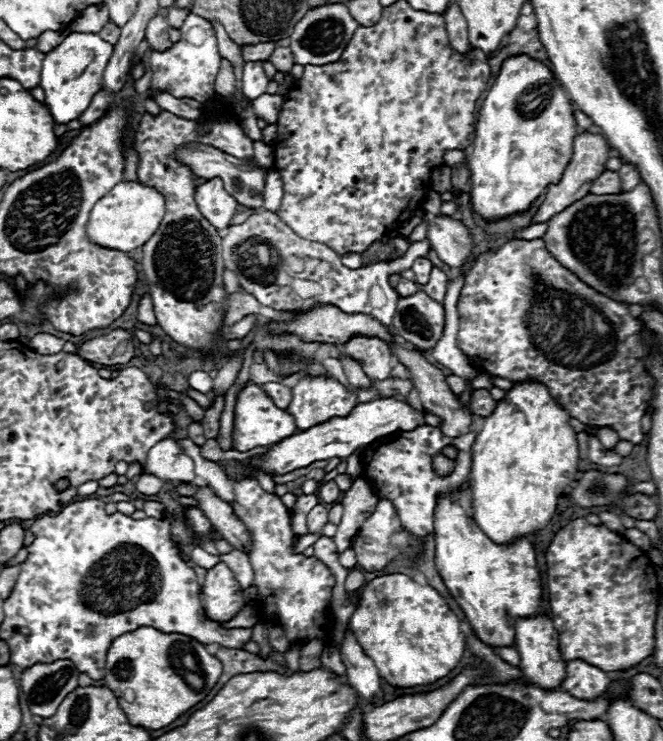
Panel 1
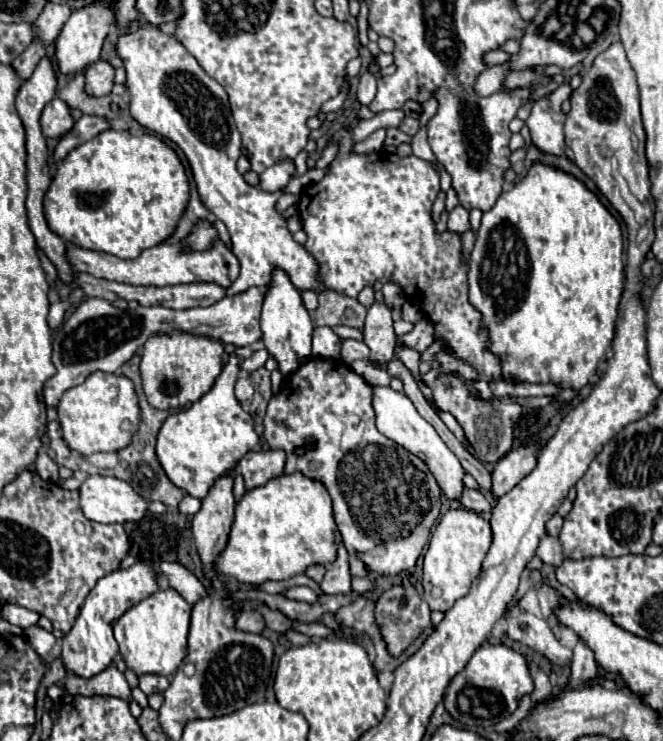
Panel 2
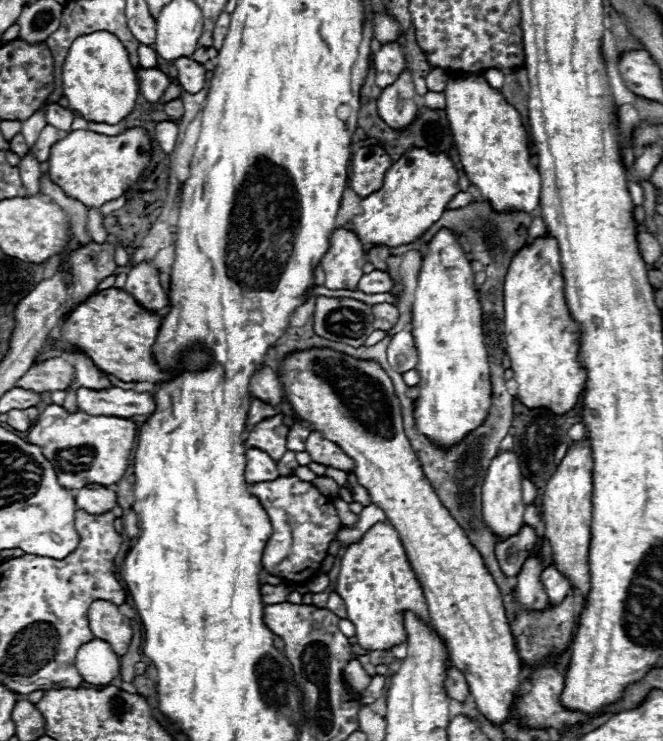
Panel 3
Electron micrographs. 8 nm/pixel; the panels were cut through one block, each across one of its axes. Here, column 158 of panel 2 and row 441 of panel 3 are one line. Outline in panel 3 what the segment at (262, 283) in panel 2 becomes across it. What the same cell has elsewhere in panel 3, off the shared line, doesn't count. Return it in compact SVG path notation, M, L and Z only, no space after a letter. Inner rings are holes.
M48 404L42 418L30 428L28 442L42 448L52 462L58 482L66 488L82 488L88 484L118 484L130 466L130 452L136 438L136 422L118 416L90 416L82 410L68 412L62 406Z

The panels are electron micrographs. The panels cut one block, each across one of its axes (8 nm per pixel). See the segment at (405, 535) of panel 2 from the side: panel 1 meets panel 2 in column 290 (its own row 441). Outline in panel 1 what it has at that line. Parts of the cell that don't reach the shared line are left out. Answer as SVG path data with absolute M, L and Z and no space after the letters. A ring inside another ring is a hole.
M420 426L412 432L398 432L386 438L380 438L364 448L362 452L362 474L372 484L378 496L390 498L394 502L400 522L414 534L426 536L434 534L434 508L438 502L438 496L450 496L452 492L464 488L468 484L470 464L472 464L472 442L476 438L476 432L470 430L458 438L444 436L434 426ZM446 444L454 444L458 448L456 458L456 474L448 478L440 478L432 472L432 456L442 452Z

